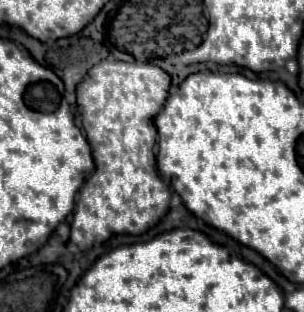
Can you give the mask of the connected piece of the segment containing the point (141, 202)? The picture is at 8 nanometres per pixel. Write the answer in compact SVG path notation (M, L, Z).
M111 50L113 62L103 60L95 64L85 80L77 86L77 106L81 108L81 126L85 130L87 142L93 150L95 172L85 180L79 190L75 204L69 240L79 246L79 250L91 248L95 242L105 242L113 234L143 234L147 228L155 226L169 206L169 186L161 180L155 168L155 116L163 108L168 97L169 74L163 72L155 62L139 62L125 52Z

